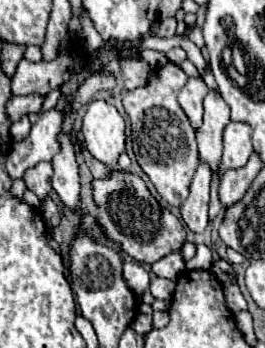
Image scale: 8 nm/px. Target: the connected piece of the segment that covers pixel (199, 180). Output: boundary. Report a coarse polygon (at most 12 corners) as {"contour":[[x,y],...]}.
{"contour":[[197,160],[183,222],[201,234],[209,224],[211,168]]}

